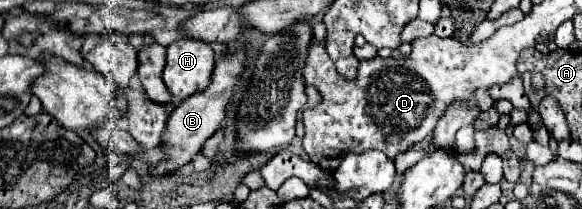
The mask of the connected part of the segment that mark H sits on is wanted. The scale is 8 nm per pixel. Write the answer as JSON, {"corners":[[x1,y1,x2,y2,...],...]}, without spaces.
{"corners":[[179,39,167,47,167,63,163,69,163,81,169,93,177,99,205,89,215,67,213,49,195,39]]}

